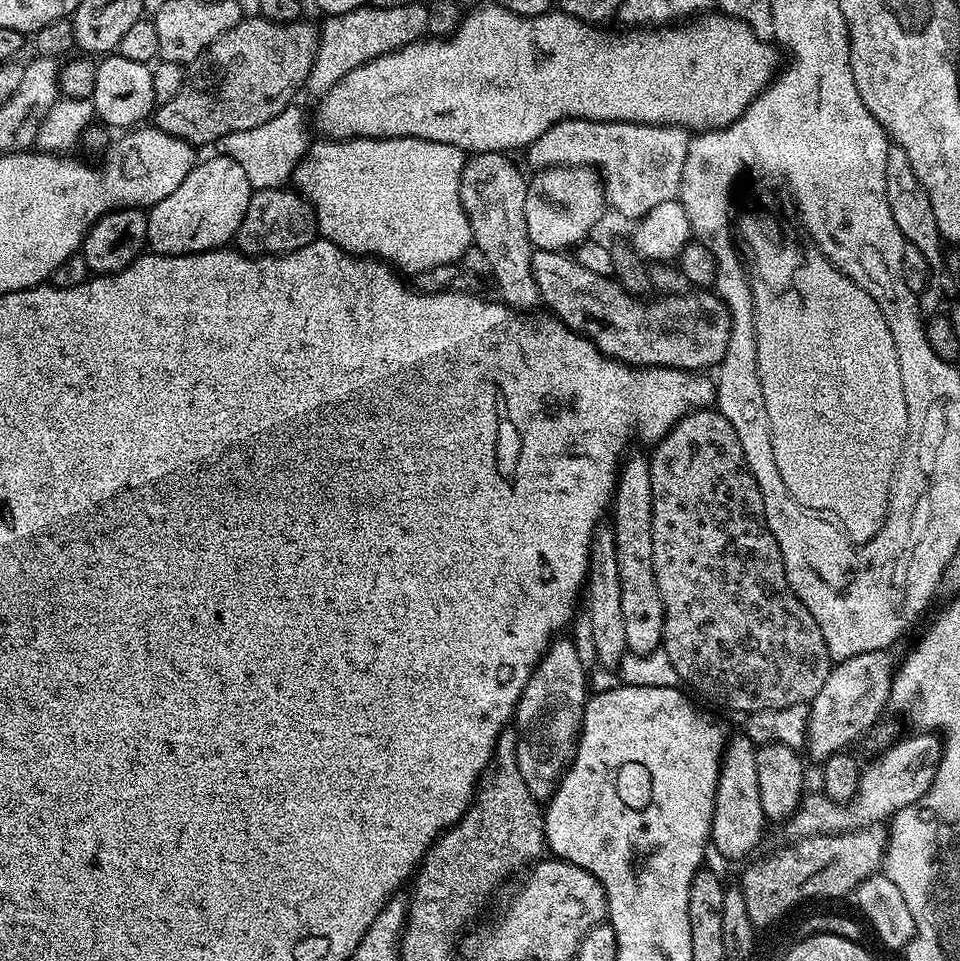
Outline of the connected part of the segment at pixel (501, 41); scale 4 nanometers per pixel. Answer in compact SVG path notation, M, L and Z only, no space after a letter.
M498 2L484 4L481 8L480 6L481 4L473 7L471 11L461 19L456 31L450 38L421 38L416 43L408 44L404 48L400 48L395 52L386 53L384 56L376 57L372 61L368 61L364 65L358 66L357 69L350 70L350 72L346 74L345 77L342 77L328 93L319 97L318 104L320 104L320 109L316 112L316 124L320 127L319 135L329 140L354 140L358 136L361 136L362 138L378 138L379 140L382 138L422 138L423 140L429 140L430 142L442 142L443 144L449 144L450 146L458 146L466 154L475 154L477 152L503 152L505 154L512 154L515 153L515 148L520 148L520 150L527 149L528 145L535 142L538 138L542 138L542 134L546 134L546 130L550 130L552 124L567 119L605 120L606 122L630 122L631 124L665 124L671 128L686 128L689 133L699 134L702 132L712 132L715 128L725 128L727 124L733 124L733 122L735 122L737 118L739 118L740 115L742 115L745 110L756 101L757 96L759 96L760 93L776 79L782 67L782 52L775 43L756 36L754 30L749 24L744 24L742 21L736 20L732 16L726 16L723 14L715 14L716 16L712 16L713 14L705 15L703 17L705 20L697 27L688 26L689 23L684 22L679 25L681 28L674 28L678 26L648 26L643 30L625 31L625 36L611 36L610 33L603 32L603 27L593 26L585 21L579 20L578 18L574 18L573 16L567 16L565 12L559 10L549 10L545 12L543 16L520 16L517 12L512 12L508 8L502 7Z

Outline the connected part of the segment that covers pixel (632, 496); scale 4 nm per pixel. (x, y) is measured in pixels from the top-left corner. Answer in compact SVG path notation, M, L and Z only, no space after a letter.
M647 455L630 456L618 468L616 490L610 505L610 524L616 543L618 578L622 586L622 618L626 625L626 646L633 656L648 656L661 647L664 638L664 603L658 590L658 582L654 578L654 498L650 486L652 462Z

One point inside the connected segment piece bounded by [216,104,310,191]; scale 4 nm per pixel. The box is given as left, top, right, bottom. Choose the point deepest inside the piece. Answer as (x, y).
(269, 154)

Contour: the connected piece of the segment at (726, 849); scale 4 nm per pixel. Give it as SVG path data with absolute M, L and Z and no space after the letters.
M737 734L727 741L724 759L720 762L720 777L716 780L716 797L712 815L711 847L728 860L740 860L748 856L760 844L764 836L764 811L762 798L758 798L757 745L749 736Z

